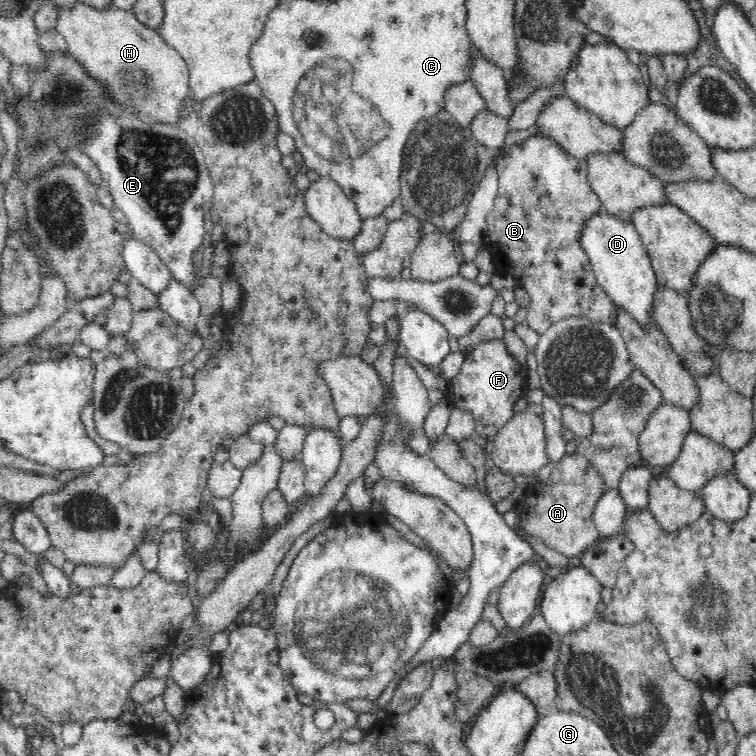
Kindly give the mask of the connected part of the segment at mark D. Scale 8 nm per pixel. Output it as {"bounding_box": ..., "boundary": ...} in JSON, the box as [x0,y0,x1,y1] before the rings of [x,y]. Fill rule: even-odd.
{"bounding_box":[580,210,659,326],"boundary":[[[600,210],[586,225],[582,222],[580,245],[589,258],[598,285],[611,301],[628,312],[637,324],[646,326],[652,318],[659,286],[645,246],[631,222]]]}

